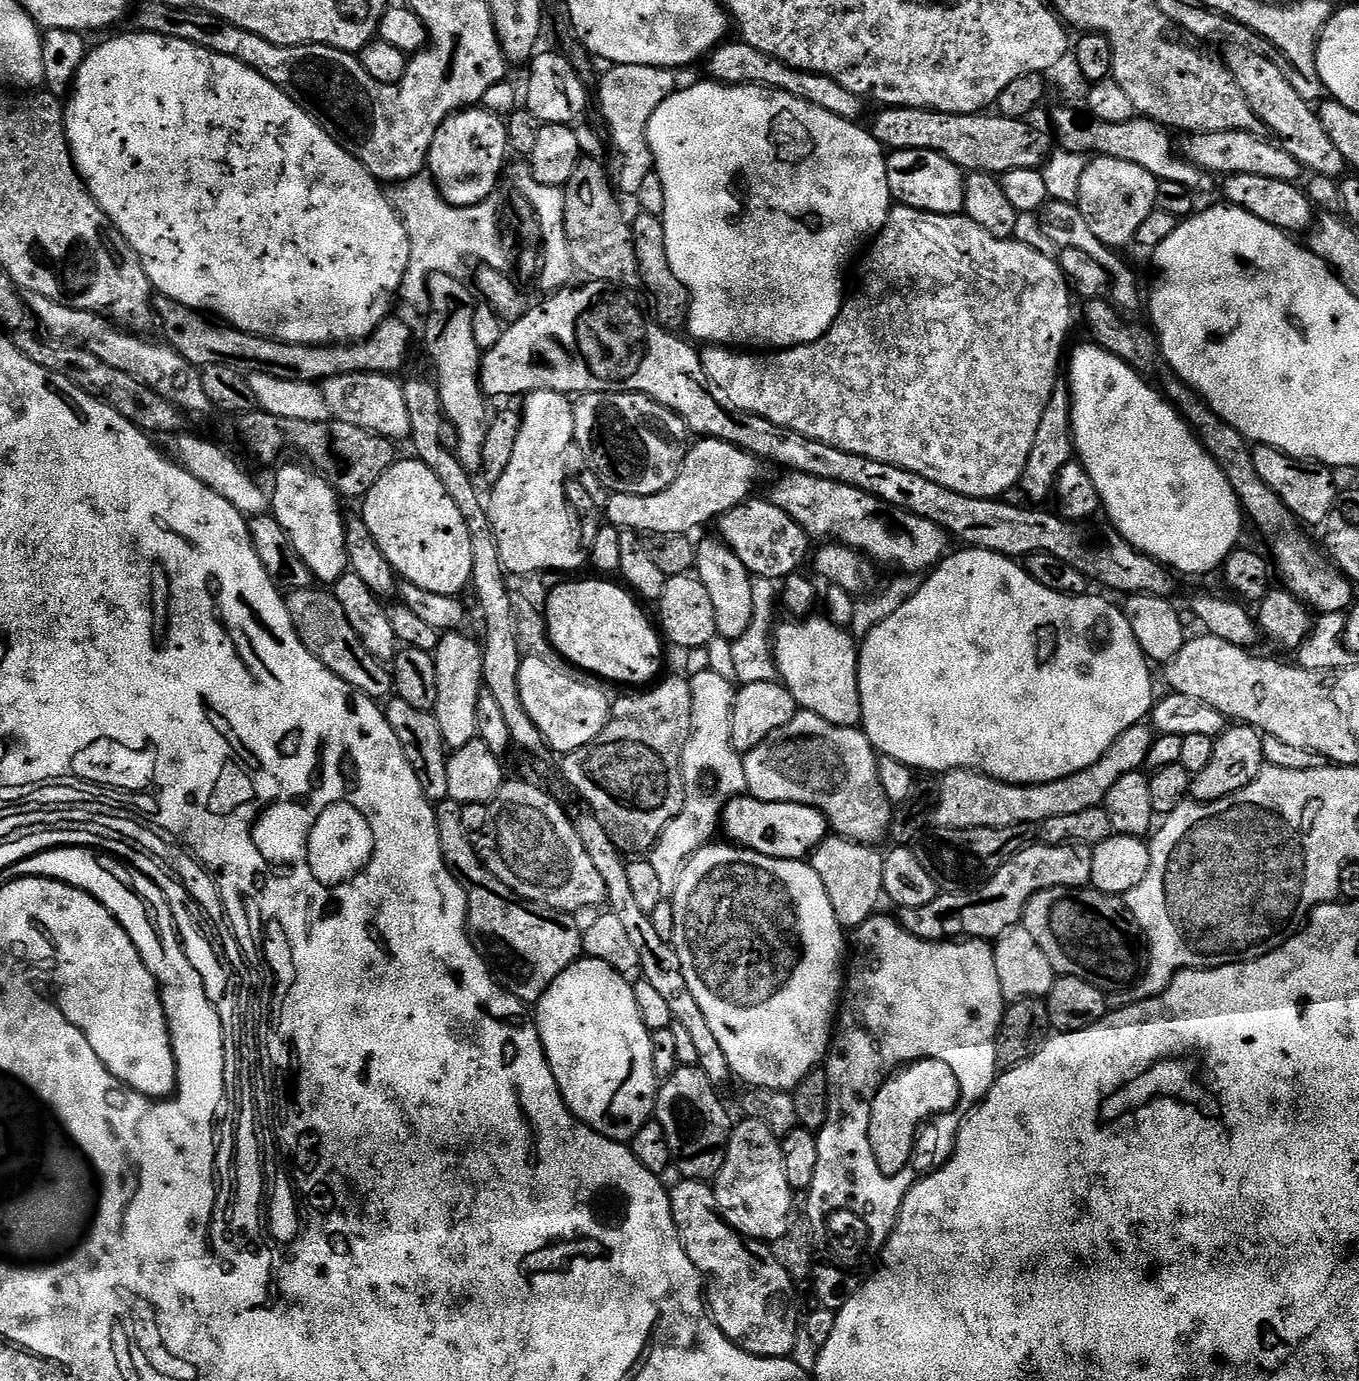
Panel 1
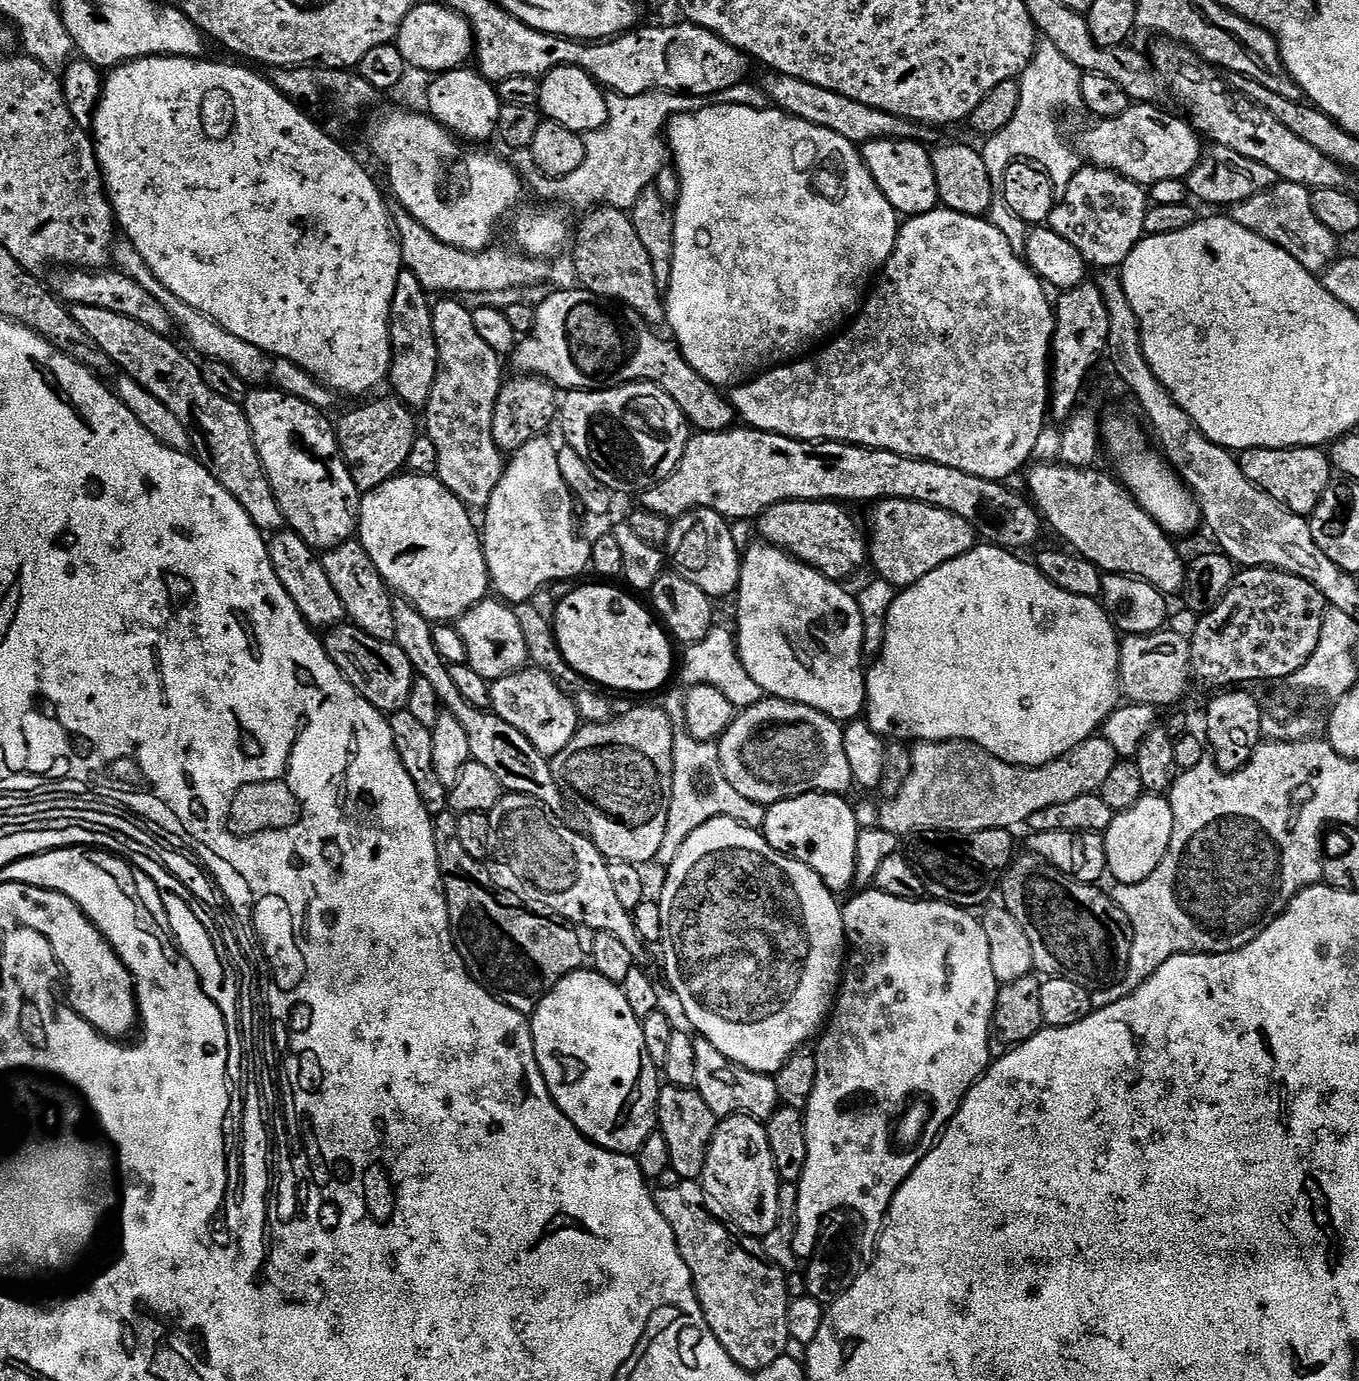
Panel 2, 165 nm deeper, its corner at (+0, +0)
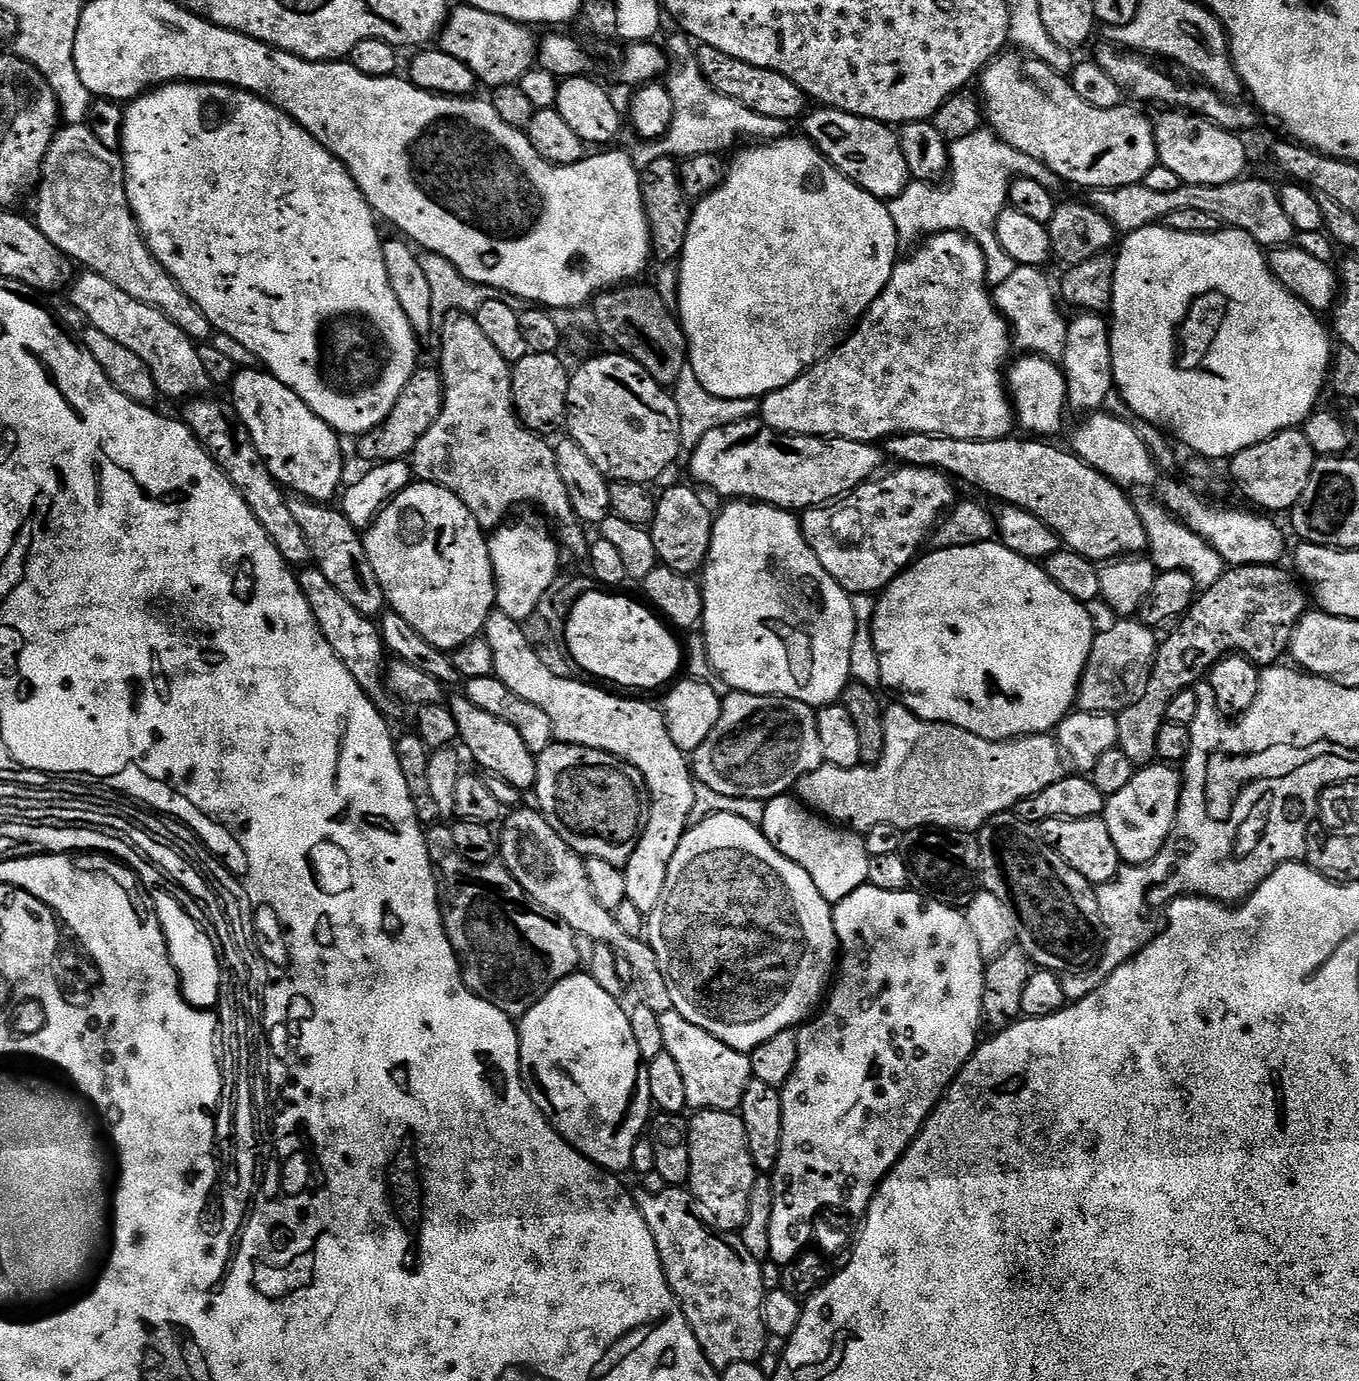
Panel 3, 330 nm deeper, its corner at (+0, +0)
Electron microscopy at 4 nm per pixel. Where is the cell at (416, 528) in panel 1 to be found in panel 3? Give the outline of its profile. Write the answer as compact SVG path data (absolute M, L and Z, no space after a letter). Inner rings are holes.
M423 482L409 484L381 509L379 515L363 533L363 537L364 549L370 558L370 566L374 566L374 574L378 574L378 582L384 591L387 607L402 618L406 618L406 622L410 622L410 626L414 626L414 630L418 630L418 634L422 634L422 638L426 642L430 642L436 648L455 650L462 647L466 642L477 639L483 633L484 623L487 622L489 614L496 608L496 579L492 573L486 532L480 527L480 523L474 518L474 514L470 514L470 510L466 510L466 506L462 506L462 502L458 502L458 498L454 494L450 494L450 490L446 490L437 484L425 484Z

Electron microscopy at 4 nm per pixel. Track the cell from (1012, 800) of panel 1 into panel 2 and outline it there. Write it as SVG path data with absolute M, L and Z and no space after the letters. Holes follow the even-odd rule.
M1097 734L1062 758L1037 768L1023 768L994 758L969 740L922 740L911 745L912 769L895 796L880 808L879 827L898 838L912 832L973 832L1027 825L1030 814L1082 794L1099 793L1118 762L1114 746Z

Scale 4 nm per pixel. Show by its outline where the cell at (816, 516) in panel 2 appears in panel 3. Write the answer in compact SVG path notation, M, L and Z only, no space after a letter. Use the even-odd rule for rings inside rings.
M896 466L893 472L886 472L858 485L855 492L835 502L803 509L799 517L808 544L814 554L818 554L818 562L826 566L826 574L833 576L849 594L883 592L898 573L921 555L924 539L935 533L940 521L958 500L953 477L937 468Z

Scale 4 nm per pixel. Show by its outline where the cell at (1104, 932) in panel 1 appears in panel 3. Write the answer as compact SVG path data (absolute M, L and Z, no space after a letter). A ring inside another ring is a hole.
M1003 812L990 818L990 822L986 822L978 829L978 839L980 842L979 879L982 881L983 891L992 892L998 898L1002 898L1002 902L1006 902L1006 906L1010 906L1010 910L1014 910L1019 947L1026 950L1028 959L1032 961L1033 965L1057 974L1080 974L1091 969L1100 959L1100 953L1104 950L1104 923L1098 910L1098 898L1094 885L1086 878L1082 878L1082 874L1078 874L1078 870L1074 870L1074 866L1067 864L1053 848L1049 848L1047 844L1042 842L1041 837L1029 825L1021 822L1012 812Z

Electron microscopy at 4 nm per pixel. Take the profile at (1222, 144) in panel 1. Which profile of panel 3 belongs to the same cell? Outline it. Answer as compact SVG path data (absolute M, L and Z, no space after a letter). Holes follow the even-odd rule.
M1008 50L996 57L978 77L979 95L982 97L982 103L986 113L987 123L990 125L991 131L995 132L1000 139L1005 140L1010 146L1014 146L1014 150L1018 150L1022 154L1026 154L1030 158L1034 158L1038 162L1045 164L1054 175L1060 177L1065 185L1077 184L1080 188L1088 188L1087 190L1095 190L1098 188L1121 188L1122 186L1130 186L1131 184L1141 183L1146 174L1150 174L1152 168L1157 167L1156 158L1156 135L1152 129L1153 121L1147 120L1140 112L1135 112L1132 108L1121 106L1111 108L1110 110L1098 110L1098 106L1090 106L1090 102L1082 102L1082 98L1078 98L1078 94L1074 94L1074 86L1071 79L1067 75L1055 72L1050 66L1046 66L1046 62L1034 60L1031 56L1019 51Z

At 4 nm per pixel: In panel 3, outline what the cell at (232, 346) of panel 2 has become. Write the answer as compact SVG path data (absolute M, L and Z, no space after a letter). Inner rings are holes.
M83 124L61 127L44 159L40 182L34 188L35 194L36 226L42 230L42 234L46 234L46 238L50 238L50 242L54 242L54 246L67 254L69 260L81 269L98 273L106 278L106 282L114 282L114 286L118 286L118 290L126 290L130 298L138 298L138 302L146 302L162 310L162 314L166 314L166 318L170 318L170 322L174 322L174 326L178 326L178 330L185 332L190 339L204 342L213 335L214 329L206 314L202 314L200 307L192 302L180 283L157 262L148 249L128 201L124 185L124 161L120 152L106 150L106 146L102 146L102 142L98 142L98 138L94 138L92 131Z

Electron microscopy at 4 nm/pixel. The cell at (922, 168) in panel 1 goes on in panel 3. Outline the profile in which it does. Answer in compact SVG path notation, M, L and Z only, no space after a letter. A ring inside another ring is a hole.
M820 106L817 109L817 112L809 111L803 117L803 131L842 175L849 176L859 188L865 188L871 196L885 202L892 201L906 190L910 183L906 157L902 154L899 135L889 125L840 112L836 108Z

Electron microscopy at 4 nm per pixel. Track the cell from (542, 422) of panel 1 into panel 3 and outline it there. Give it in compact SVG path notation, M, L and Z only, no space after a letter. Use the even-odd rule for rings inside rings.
M544 524L501 526L487 537L492 573L496 579L496 608L518 621L537 615L540 600L552 589L560 572L561 545Z

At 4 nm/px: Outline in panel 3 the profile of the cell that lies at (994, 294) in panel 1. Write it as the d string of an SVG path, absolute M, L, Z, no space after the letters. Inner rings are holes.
M940 232L931 235L916 250L913 256L908 256L905 260L903 257L897 263L892 271L890 282L882 290L882 294L868 307L860 323L839 348L832 351L826 359L819 360L814 367L802 373L794 382L790 382L790 386L782 386L782 390L774 390L770 395L763 397L758 412L765 424L770 425L775 432L782 432L789 436L860 440L864 444L883 442L889 436L897 436L903 432L934 434L963 440L1003 440L1013 435L1014 404L1006 391L1006 365L1009 363L1008 355L1012 350L1014 351L1014 335L1012 328L996 308L993 300L983 250L963 232Z

